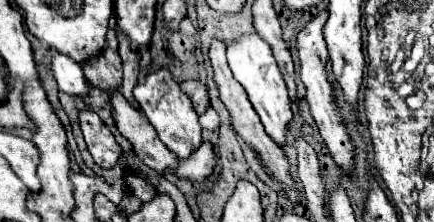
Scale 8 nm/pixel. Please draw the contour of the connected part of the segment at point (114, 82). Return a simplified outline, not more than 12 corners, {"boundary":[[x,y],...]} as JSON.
{"boundary":[[110,29],[108,49],[84,65],[86,79],[110,93],[122,85],[122,59],[116,31]]}

